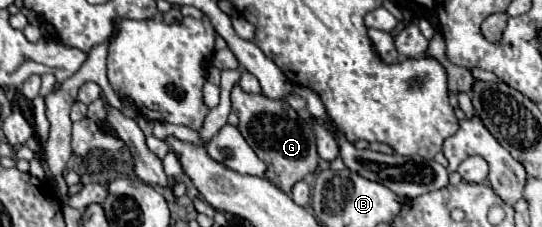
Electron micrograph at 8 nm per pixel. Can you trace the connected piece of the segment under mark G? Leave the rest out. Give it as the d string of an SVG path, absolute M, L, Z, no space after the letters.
M235 86L231 92L231 102L233 110L239 116L239 130L243 138L253 148L257 158L267 164L265 178L275 182L279 190L289 194L295 182L317 170L319 154L315 132L285 100L271 100L263 94L247 94L239 86Z

